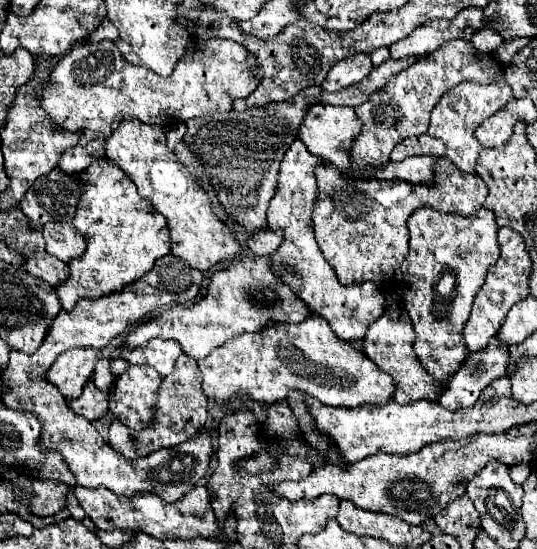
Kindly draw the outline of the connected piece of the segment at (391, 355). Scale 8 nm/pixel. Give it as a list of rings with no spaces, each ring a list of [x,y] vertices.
[[[392,304],[384,310],[384,314],[374,320],[368,326],[368,332],[364,336],[364,354],[386,374],[390,374],[396,382],[396,392],[394,392],[394,402],[398,404],[410,404],[416,400],[438,400],[438,396],[442,394],[442,384],[436,382],[420,364],[420,360],[416,358],[414,350],[414,328],[412,328],[412,320],[406,314],[404,306],[400,304]]]

